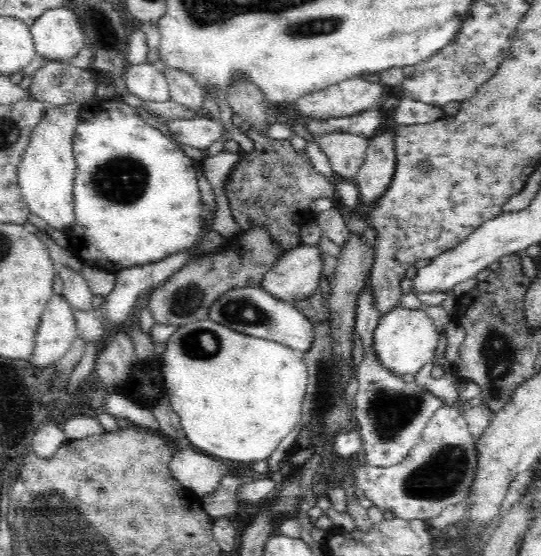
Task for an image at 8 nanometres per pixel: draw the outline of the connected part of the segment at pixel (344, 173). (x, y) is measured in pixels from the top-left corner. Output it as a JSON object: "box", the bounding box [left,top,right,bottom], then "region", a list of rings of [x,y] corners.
{"box":[313,132,367,181],"region":[[[324,132],[317,136],[313,135],[313,142],[319,146],[319,150],[327,156],[332,170],[335,172],[337,179],[345,181],[354,181],[361,164],[365,162],[365,152],[367,150],[367,137],[354,135],[351,133]]]}

